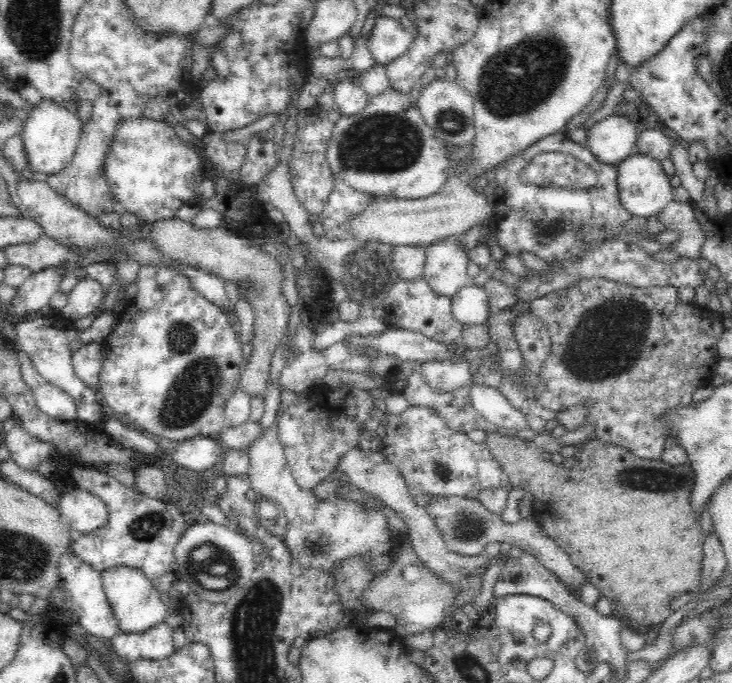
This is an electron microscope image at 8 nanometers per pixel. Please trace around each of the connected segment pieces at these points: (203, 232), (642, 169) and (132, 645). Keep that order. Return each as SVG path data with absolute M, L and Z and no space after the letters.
M174 216L156 220L149 225L151 228L148 240L158 247L165 258L211 272L224 281L234 282L240 296L248 300L255 323L251 340L252 351L247 364L241 370L239 388L250 396L263 396L268 386L272 356L276 352L276 346L288 336L286 329L292 312L282 293L282 259L262 250L260 245L252 241L251 236L242 235L224 224L211 229L196 228L190 221L182 221Z
M634 152L629 158L613 166L617 172L620 202L633 218L654 216L673 200L670 176L664 173L660 161L648 155Z
M166 623L156 624L143 634L122 633L110 639L111 650L123 664L132 664L140 658L160 660L176 649L172 638L174 630Z

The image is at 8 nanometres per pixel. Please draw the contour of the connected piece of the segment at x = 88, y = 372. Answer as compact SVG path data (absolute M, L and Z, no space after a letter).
M97 342L80 345L80 348L73 352L71 356L71 363L78 378L93 387L97 387L99 384L99 374L103 360L103 345Z

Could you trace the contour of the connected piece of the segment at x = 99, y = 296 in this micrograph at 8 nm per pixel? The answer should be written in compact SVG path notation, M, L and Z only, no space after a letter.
M88 276L80 278L68 294L68 302L60 312L65 318L76 321L82 316L98 313L98 306L102 304L105 296L104 288L97 280Z

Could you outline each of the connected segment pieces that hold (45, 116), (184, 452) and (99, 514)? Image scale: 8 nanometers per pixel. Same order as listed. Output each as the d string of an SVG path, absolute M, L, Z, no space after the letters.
M43 99L39 104L34 105L32 110L28 112L28 118L24 122L23 130L20 132L24 144L24 153L28 157L27 166L34 172L34 177L38 179L60 172L73 160L78 147L82 122L80 122L76 112L70 113L66 107L62 106L62 103Z
M195 436L178 441L178 447L176 450L170 450L168 456L177 466L202 472L219 461L223 449L217 437Z
M77 487L61 494L59 510L75 535L96 531L106 525L109 516L107 505L98 496Z

